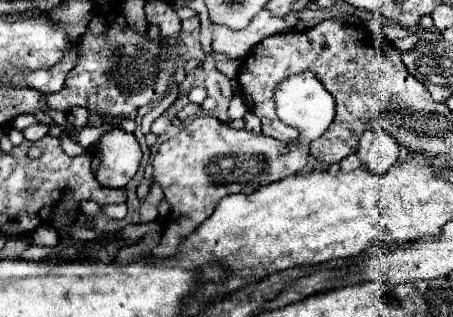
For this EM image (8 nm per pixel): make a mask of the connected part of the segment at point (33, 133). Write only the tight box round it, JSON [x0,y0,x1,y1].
[24,124,50,142]

